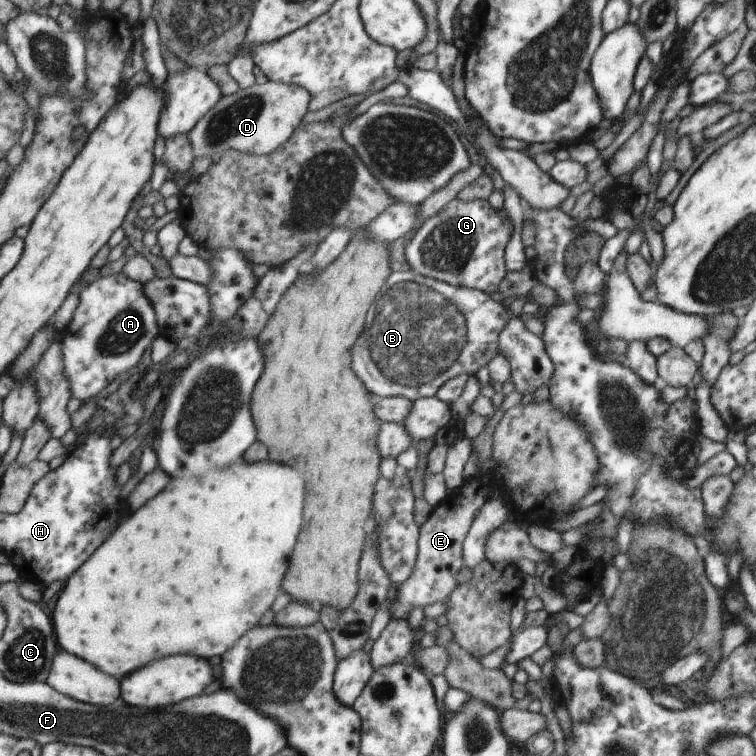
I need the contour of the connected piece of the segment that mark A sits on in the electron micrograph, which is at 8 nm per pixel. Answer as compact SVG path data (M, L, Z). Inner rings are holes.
M122 273L100 278L98 282L90 284L80 296L80 304L75 311L73 321L66 329L64 336L64 364L66 376L72 384L74 398L90 400L102 394L112 382L116 382L124 372L132 370L152 344L152 340L160 332L159 321L150 300L144 296L142 284L128 280Z

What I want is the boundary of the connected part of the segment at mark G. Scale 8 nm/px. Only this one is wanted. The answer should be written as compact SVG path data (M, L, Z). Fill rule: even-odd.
M454 199L416 230L405 246L405 261L418 274L492 294L507 273L505 250L513 232L506 210L495 208L488 199Z

